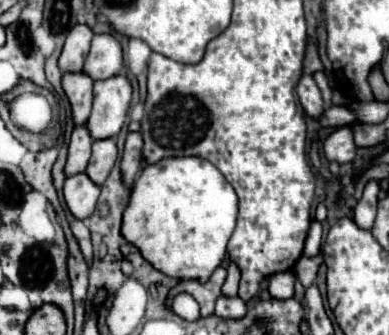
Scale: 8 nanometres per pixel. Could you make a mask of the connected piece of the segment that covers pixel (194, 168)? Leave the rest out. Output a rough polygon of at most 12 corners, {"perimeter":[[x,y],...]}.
{"perimeter":[[201,157],[147,165],[121,235],[173,279],[205,283],[237,195]]}

